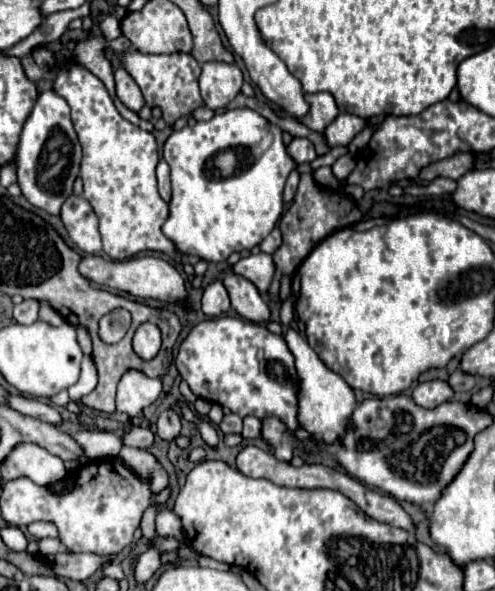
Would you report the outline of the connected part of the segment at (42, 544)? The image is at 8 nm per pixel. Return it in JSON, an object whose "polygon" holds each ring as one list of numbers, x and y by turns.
{"polygon":[[43,538,43,540,39,540,39,552,41,552,43,556,53,556,53,554,57,554,59,550,61,550,59,538]]}

